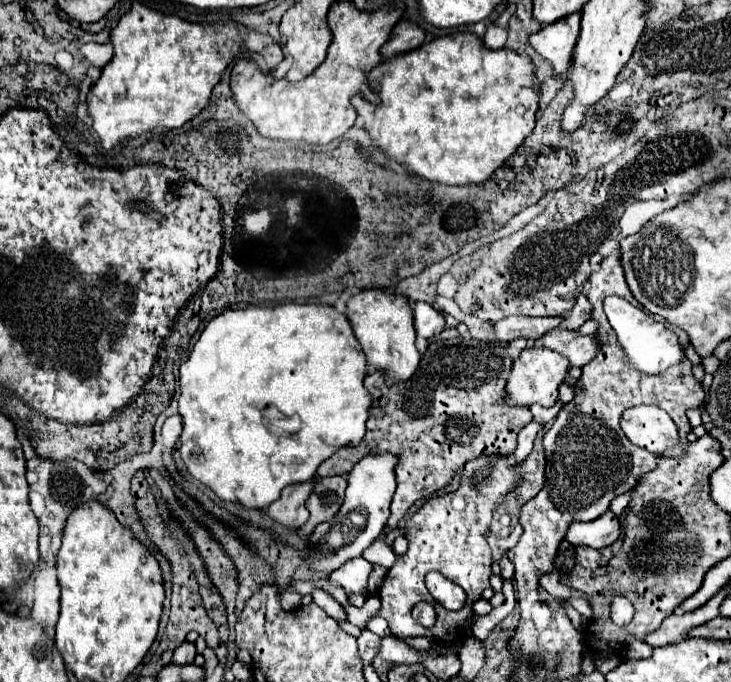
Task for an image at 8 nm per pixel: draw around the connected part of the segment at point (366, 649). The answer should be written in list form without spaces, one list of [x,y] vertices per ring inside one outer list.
[[[363,630],[361,636],[357,638],[357,644],[359,644],[359,654],[363,660],[363,666],[369,666],[379,652],[379,638],[373,632]]]

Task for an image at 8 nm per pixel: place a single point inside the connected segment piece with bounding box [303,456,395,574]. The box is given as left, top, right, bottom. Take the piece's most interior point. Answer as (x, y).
(365, 511)

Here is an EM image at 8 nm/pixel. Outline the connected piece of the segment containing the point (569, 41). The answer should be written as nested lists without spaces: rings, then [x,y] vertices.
[[[581,14],[561,18],[561,22],[553,22],[553,26],[545,26],[529,38],[529,44],[535,48],[535,52],[553,66],[555,76],[561,76],[565,70],[569,70],[571,50],[577,42],[579,16]]]

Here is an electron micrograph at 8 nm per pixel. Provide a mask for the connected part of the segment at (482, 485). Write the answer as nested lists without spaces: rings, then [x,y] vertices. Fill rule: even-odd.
[[[477,458],[465,466],[461,488],[453,494],[435,496],[427,500],[407,522],[407,540],[409,550],[405,556],[397,556],[395,566],[385,574],[383,586],[379,588],[379,600],[381,610],[379,616],[383,616],[389,622],[389,630],[393,636],[409,638],[409,636],[425,636],[427,628],[417,624],[411,616],[411,608],[425,600],[429,602],[437,612],[437,622],[431,628],[431,636],[441,642],[453,642],[461,636],[461,624],[465,618],[473,612],[473,602],[481,598],[483,590],[489,588],[491,578],[491,548],[485,540],[485,530],[491,524],[493,508],[503,500],[503,496],[515,488],[517,484],[517,466],[509,466],[505,458]],[[453,500],[463,500],[463,508],[455,508]],[[431,570],[439,570],[445,576],[451,576],[451,582],[457,582],[465,594],[465,606],[461,610],[447,610],[439,602],[433,600],[429,590],[425,588],[425,576]]]

